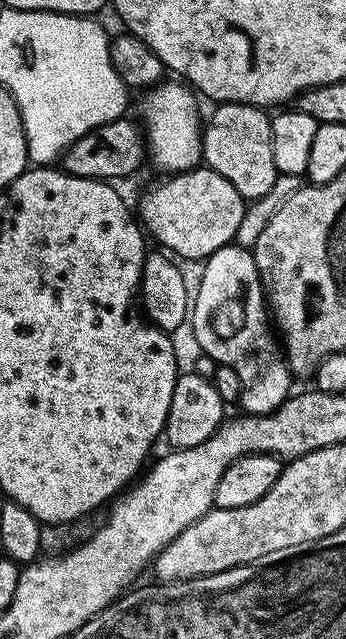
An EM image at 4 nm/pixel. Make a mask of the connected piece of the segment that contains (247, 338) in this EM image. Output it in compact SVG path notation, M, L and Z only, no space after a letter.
M232 243L209 255L202 267L204 269L191 307L191 325L193 323L193 335L201 347L200 352L211 356L220 366L227 366L239 373L242 386L239 405L246 414L269 415L292 394L293 374L271 326L253 252L250 248Z

